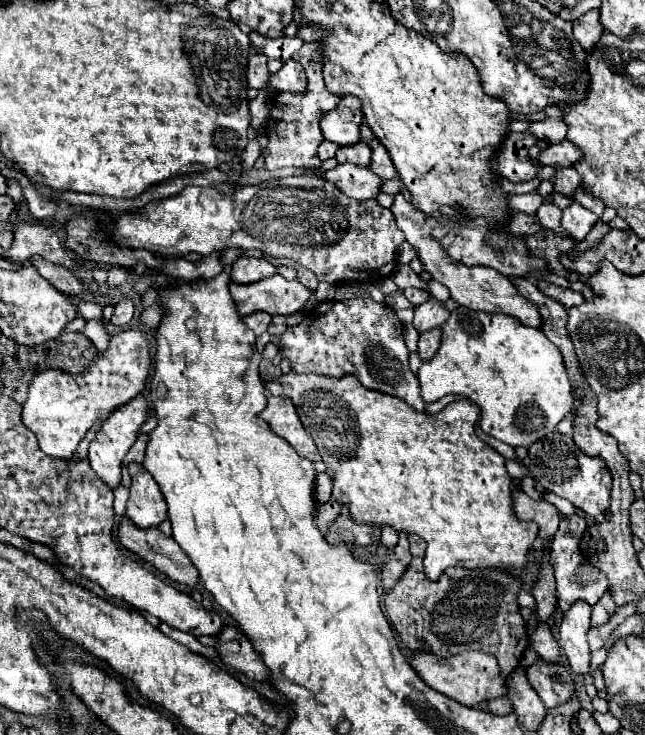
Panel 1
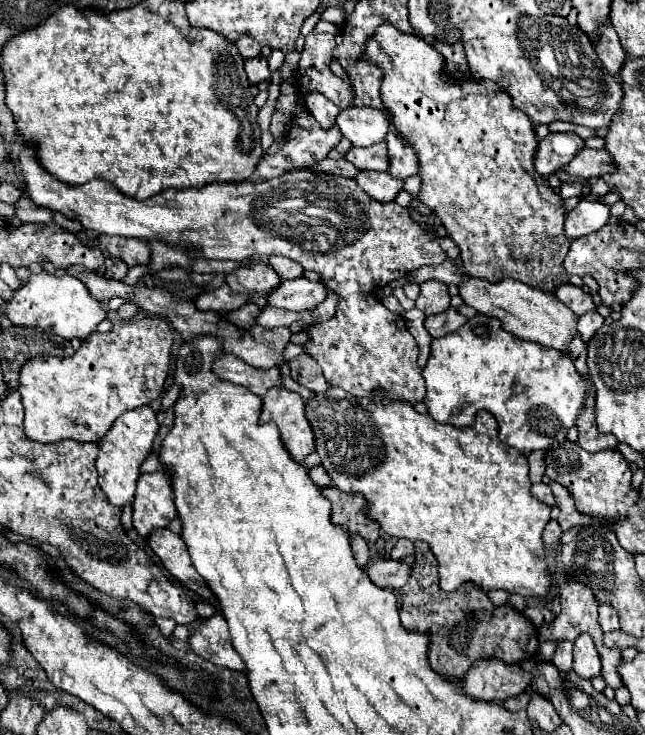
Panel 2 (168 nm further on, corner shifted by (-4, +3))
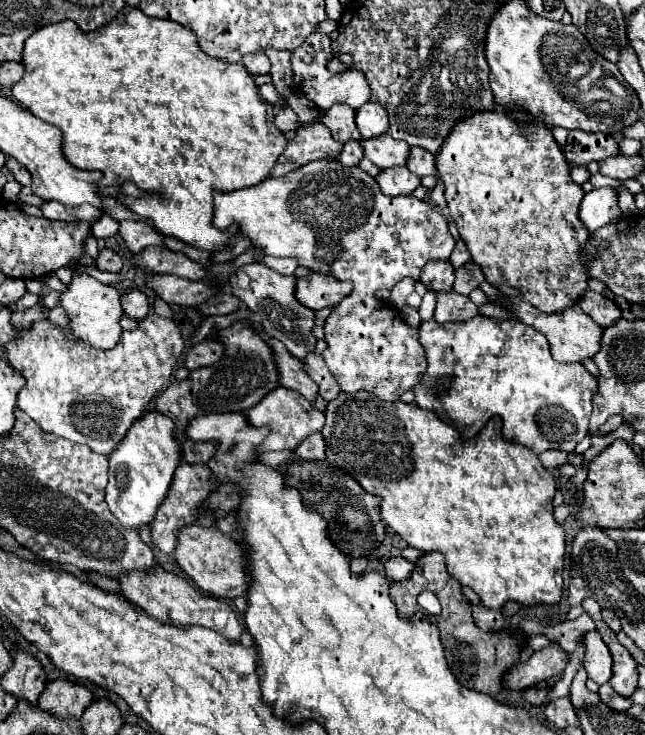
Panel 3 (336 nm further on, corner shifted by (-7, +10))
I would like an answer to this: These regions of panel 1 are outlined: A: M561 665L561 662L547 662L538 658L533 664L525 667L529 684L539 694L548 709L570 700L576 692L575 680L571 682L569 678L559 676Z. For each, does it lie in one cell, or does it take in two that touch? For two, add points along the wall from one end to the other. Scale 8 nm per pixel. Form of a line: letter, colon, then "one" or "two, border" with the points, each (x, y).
A: one

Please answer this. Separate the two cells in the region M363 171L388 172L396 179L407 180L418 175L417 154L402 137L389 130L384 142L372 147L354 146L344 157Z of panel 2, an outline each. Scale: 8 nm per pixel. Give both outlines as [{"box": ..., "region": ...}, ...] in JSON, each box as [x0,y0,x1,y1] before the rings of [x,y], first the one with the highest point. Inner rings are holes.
[{"box":[384,129,419,180],"region":[[[391,129],[384,142],[388,145],[389,157],[391,158],[388,170],[391,176],[407,180],[418,175],[419,160],[417,154],[405,143],[402,137],[397,136]]]},{"box":[344,142,390,172],"region":[[[385,142],[372,147],[354,146],[344,157],[363,171],[388,172],[390,166],[388,145]]]}]

